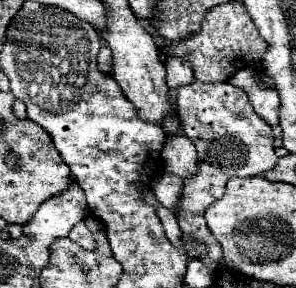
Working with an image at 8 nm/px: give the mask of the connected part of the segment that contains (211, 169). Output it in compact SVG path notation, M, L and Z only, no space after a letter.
M193 81L189 85L183 85L175 91L175 103L177 103L177 111L179 111L179 119L181 119L181 129L183 135L187 135L195 147L197 147L197 155L199 155L199 173L191 179L185 179L185 187L183 187L183 195L181 195L181 211L179 211L179 227L185 235L191 235L197 243L201 243L205 247L205 253L199 257L203 265L207 265L213 271L219 271L225 267L223 263L223 251L219 247L219 243L213 239L207 223L205 223L205 209L215 203L223 191L225 191L225 183L231 177L255 177L255 175L263 175L265 171L273 169L277 163L277 155L275 155L275 145L273 145L273 133L271 127L253 111L247 95L243 89L233 87L231 83L223 81L223 83L201 83L201 81Z

